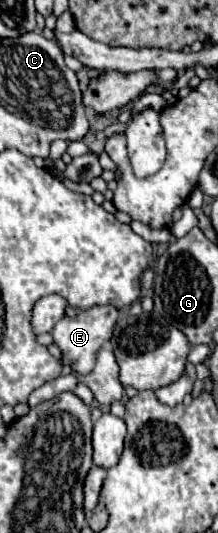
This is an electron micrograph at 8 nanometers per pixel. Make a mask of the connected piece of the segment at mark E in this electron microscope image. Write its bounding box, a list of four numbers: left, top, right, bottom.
[53,305,119,375]

